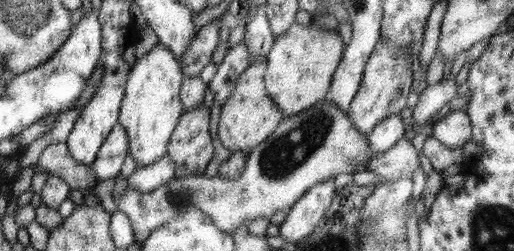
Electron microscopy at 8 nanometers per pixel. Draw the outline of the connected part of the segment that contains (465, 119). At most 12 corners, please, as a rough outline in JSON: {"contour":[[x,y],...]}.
{"contour":[[451,110],[432,125],[432,137],[460,148],[474,136],[466,110]]}

